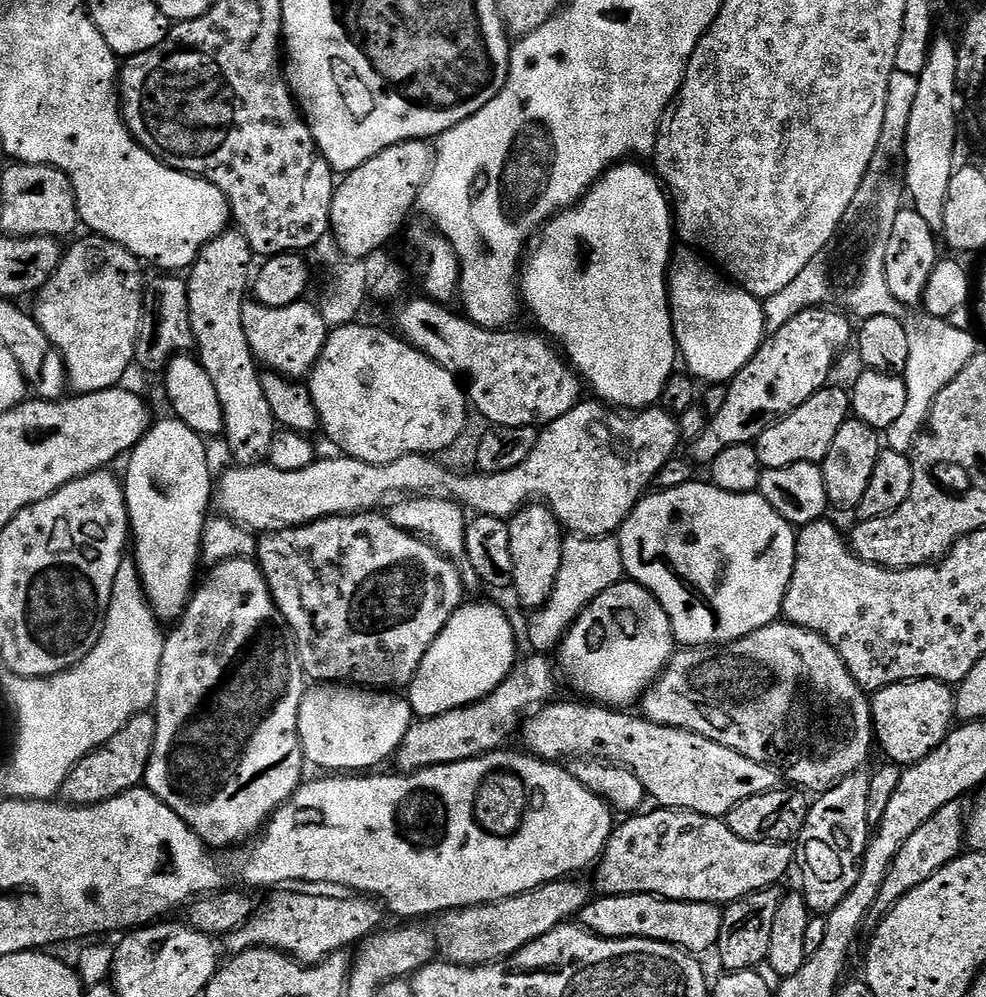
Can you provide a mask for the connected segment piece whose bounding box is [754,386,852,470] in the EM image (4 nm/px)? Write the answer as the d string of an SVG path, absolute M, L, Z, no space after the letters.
M825 386L821 392L814 394L798 410L789 416L783 416L776 424L771 424L754 445L758 454L761 469L773 468L782 470L795 464L823 465L826 454L830 454L830 446L834 446L834 438L838 430L850 419L852 398L847 391Z

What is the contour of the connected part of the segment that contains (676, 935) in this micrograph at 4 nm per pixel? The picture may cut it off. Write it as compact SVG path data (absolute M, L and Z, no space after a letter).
M650 894L601 895L580 911L579 923L595 936L611 940L642 938L683 948L689 954L701 954L717 947L724 925L724 913L717 905L702 902L663 900Z

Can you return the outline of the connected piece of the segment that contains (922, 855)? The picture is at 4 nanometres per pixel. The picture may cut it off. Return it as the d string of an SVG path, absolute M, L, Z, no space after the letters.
M960 800L950 802L934 814L934 818L922 822L918 830L914 832L901 846L898 858L892 863L888 871L886 882L882 884L882 890L878 896L878 902L872 907L872 916L883 917L903 896L910 894L926 878L934 878L938 870L942 870L950 862L954 862L965 851L966 848L966 812L964 816L963 803Z

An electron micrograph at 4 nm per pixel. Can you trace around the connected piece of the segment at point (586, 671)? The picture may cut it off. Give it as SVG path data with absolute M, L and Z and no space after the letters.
M621 582L598 594L592 605L573 622L572 629L564 635L558 649L559 667L562 672L564 667L569 682L584 695L581 697L601 706L628 710L633 707L631 704L636 699L637 703L646 690L651 689L660 679L660 673L671 663L677 651L678 645L666 610L662 610L658 601L640 584Z

